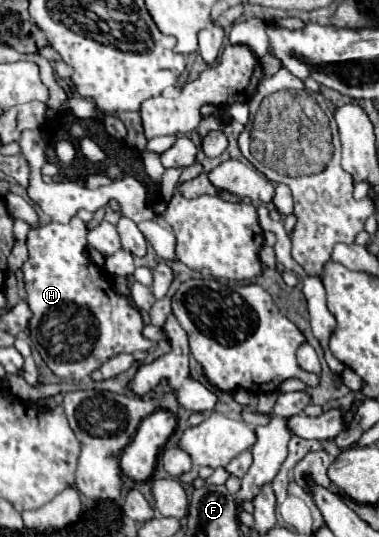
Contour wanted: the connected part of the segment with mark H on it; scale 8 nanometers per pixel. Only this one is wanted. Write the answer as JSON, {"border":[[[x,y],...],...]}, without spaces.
{"border":[[[74,217],[70,223],[46,223],[28,233],[28,261],[22,265],[27,303],[34,315],[30,333],[34,347],[62,379],[80,381],[94,369],[100,369],[110,357],[120,353],[142,355],[154,343],[142,335],[144,321],[126,295],[114,291],[102,273],[90,271],[86,243],[86,223]]]}

